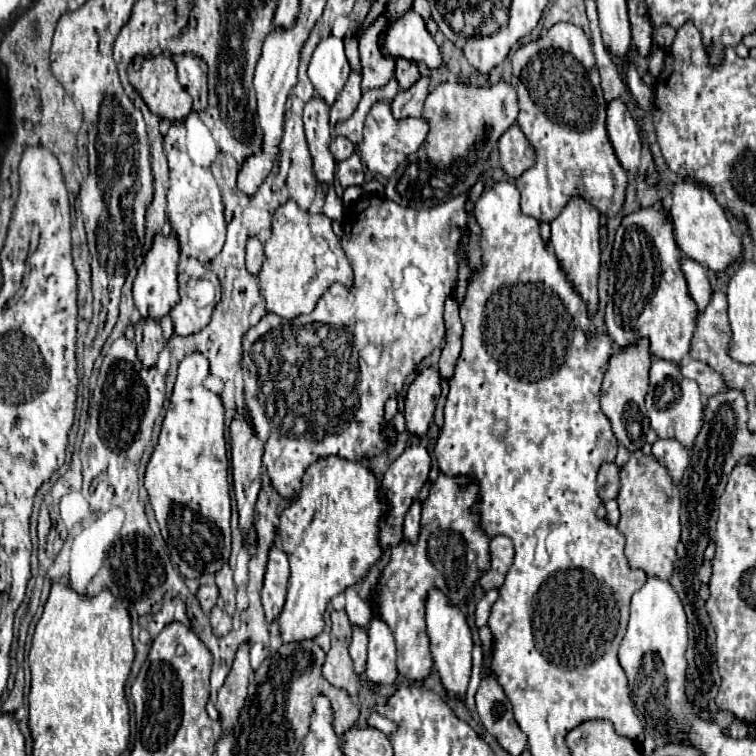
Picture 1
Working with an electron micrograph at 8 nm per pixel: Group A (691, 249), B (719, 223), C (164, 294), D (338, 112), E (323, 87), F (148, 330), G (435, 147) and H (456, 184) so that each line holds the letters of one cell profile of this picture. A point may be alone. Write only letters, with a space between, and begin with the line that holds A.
A B
C
D
E
F
G H

